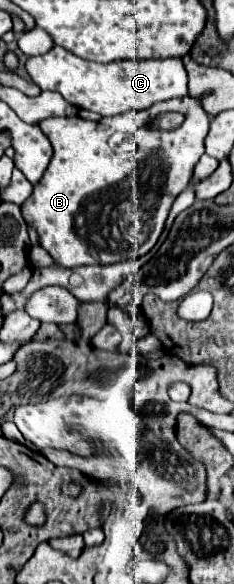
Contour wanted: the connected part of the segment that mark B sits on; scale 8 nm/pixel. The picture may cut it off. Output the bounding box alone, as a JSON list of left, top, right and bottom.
[21,95,209,269]

